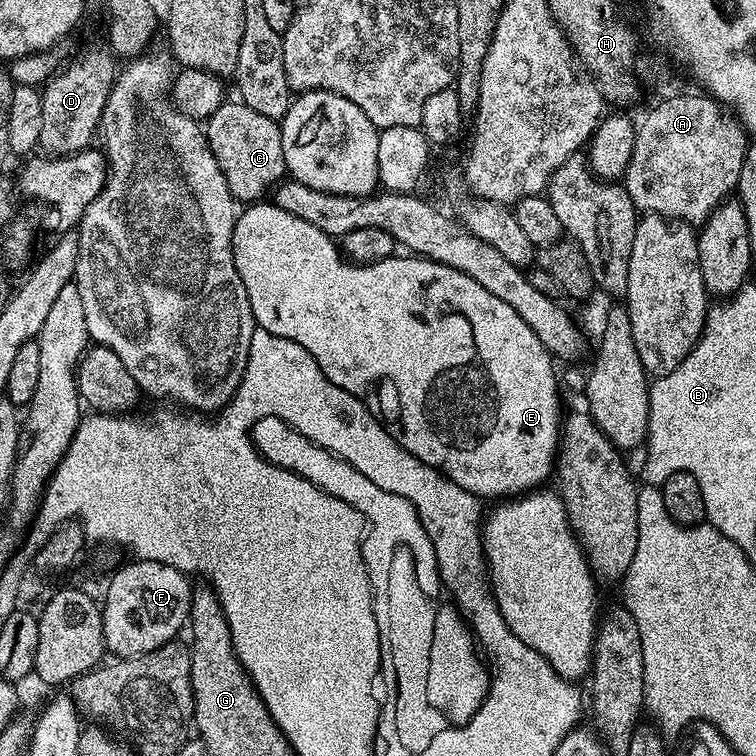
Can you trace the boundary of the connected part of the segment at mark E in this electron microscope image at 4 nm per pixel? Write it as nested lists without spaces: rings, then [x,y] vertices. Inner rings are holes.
[[[252,202],[248,208],[236,217],[234,234],[232,235],[232,253],[234,266],[238,270],[238,278],[242,278],[242,286],[246,286],[246,294],[250,302],[252,317],[257,328],[266,330],[278,338],[290,338],[290,342],[298,342],[302,350],[306,350],[318,362],[322,374],[334,382],[334,386],[342,386],[350,394],[354,394],[368,407],[370,414],[380,423],[414,458],[426,462],[426,466],[437,468],[446,478],[450,478],[462,490],[474,494],[485,501],[499,501],[501,498],[515,498],[541,487],[547,476],[551,477],[554,465],[558,460],[558,449],[562,435],[562,411],[560,412],[560,392],[556,389],[556,368],[551,352],[542,346],[538,334],[518,318],[514,306],[506,306],[502,298],[494,298],[486,286],[478,286],[474,278],[462,274],[445,264],[426,260],[415,254],[393,254],[374,260],[370,264],[361,264],[347,259],[337,241],[327,236],[318,226],[310,226],[302,218],[294,218],[294,214],[286,214],[286,210],[271,202]]]

